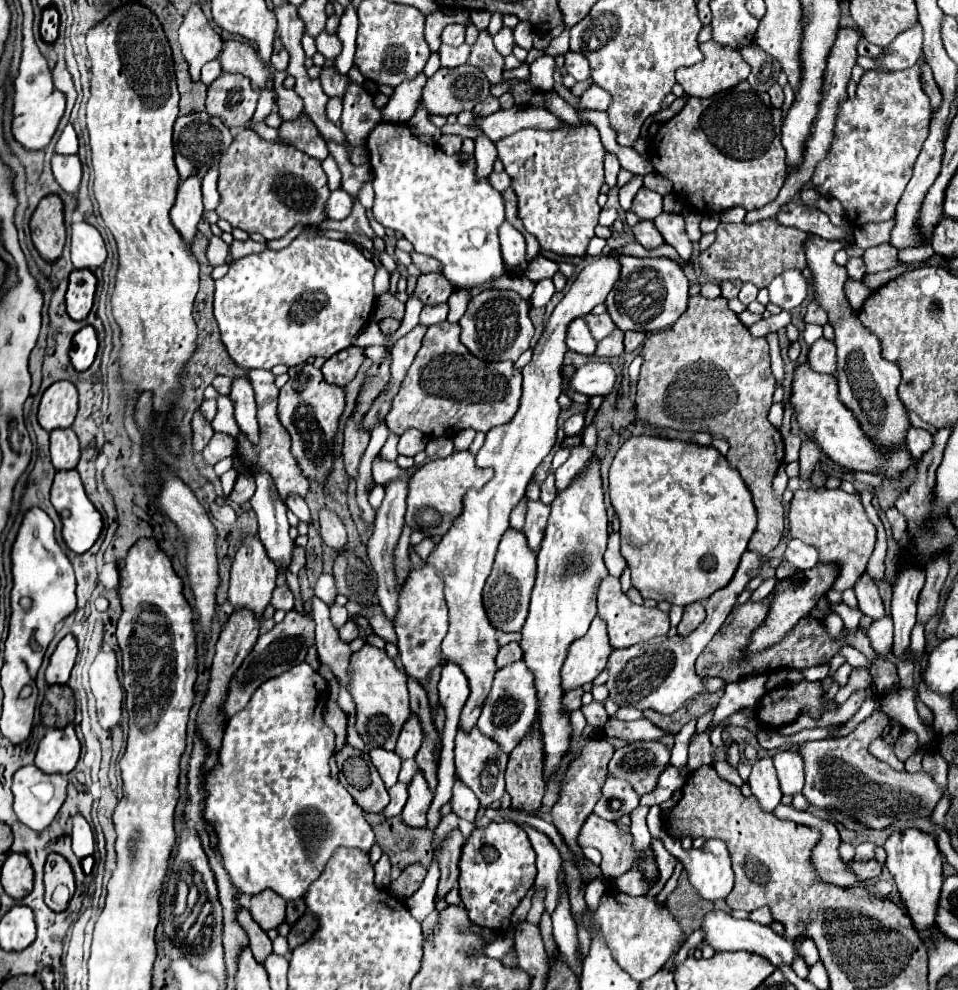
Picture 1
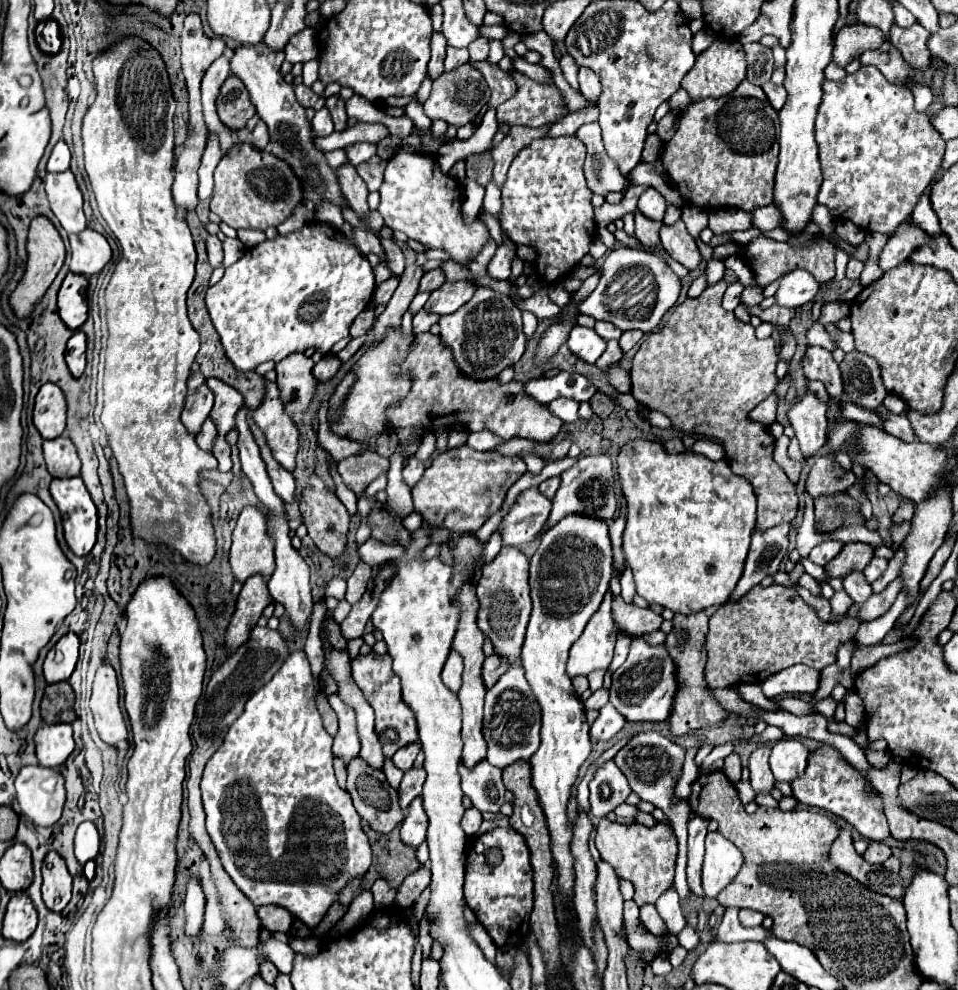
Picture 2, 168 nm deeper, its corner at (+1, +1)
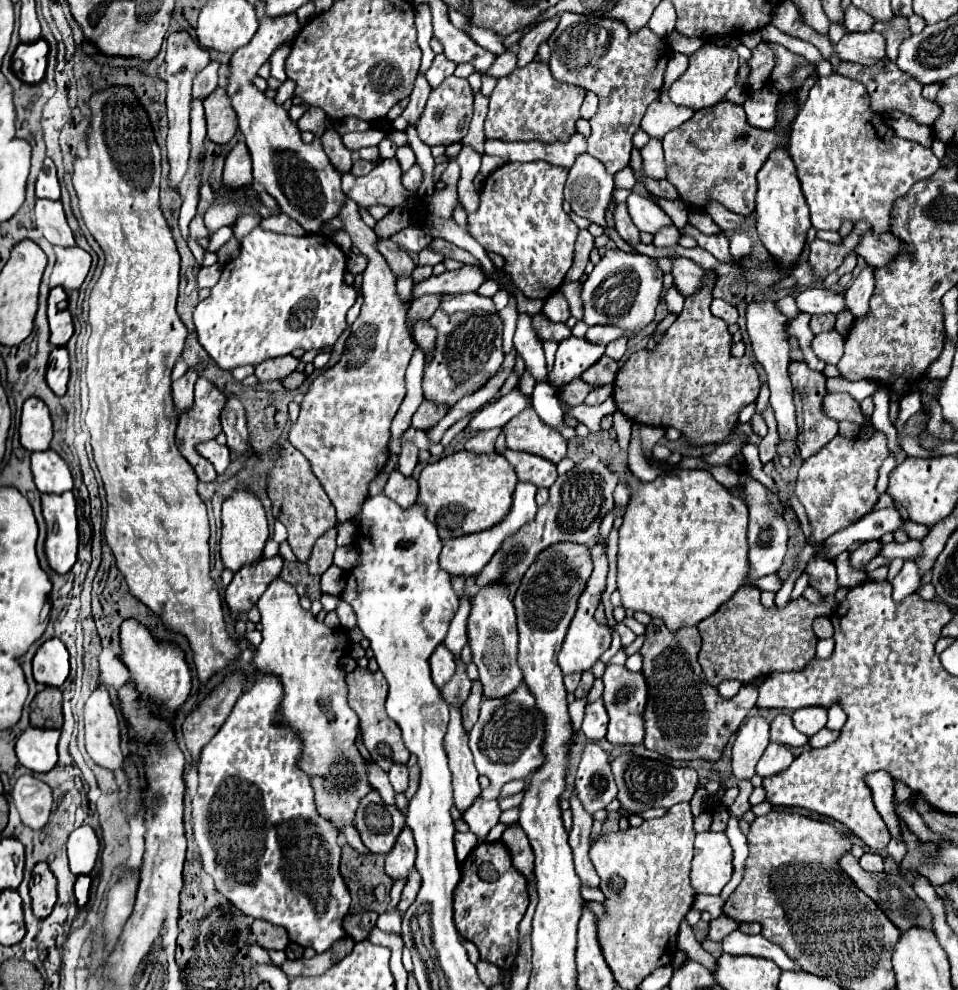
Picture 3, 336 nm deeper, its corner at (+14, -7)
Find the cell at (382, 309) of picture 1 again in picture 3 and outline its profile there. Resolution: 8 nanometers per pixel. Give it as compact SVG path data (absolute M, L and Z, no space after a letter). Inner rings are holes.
M350 253L348 259L346 259L346 267L348 267L348 271L354 273L354 275L362 273L362 271L366 269L366 265L368 265L368 259L362 257L362 253L358 253L358 255L356 255L356 253Z

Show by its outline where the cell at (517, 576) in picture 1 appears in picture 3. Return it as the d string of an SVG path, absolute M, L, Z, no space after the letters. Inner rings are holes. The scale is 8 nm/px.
M488 585L478 591L472 601L472 611L468 617L468 643L472 647L474 663L480 671L480 683L484 699L506 697L514 693L522 683L524 675L518 667L518 631L516 631L516 611L510 601L510 591L504 585Z

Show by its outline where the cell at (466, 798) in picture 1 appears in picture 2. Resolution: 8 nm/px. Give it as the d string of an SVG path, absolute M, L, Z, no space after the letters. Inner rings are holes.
M471 807L471 809L465 811L465 817L461 819L461 827L463 827L463 831L467 835L475 835L477 829L479 829L479 825L481 825L481 821L483 821L481 813L475 807Z

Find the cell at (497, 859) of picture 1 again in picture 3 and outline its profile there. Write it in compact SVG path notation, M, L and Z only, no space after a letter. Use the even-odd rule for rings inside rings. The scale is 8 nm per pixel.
M478 843L462 863L462 879L454 891L454 923L458 933L478 947L482 961L494 963L502 971L512 971L518 955L518 923L526 907L526 881L512 865L504 843Z

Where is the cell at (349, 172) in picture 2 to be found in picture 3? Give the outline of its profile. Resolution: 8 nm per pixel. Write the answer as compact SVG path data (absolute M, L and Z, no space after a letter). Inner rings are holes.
M346 199L346 205L342 207L340 219L344 221L344 231L350 233L354 245L364 253L370 263L364 271L364 283L362 283L362 309L358 319L350 327L350 337L346 341L346 349L340 357L340 361L322 371L308 387L302 405L300 415L292 423L288 431L288 441L308 459L312 473L318 477L320 485L324 487L326 495L330 497L332 505L336 507L338 521L354 519L362 507L362 503L368 497L368 485L370 481L384 469L390 451L388 451L388 439L390 439L390 423L396 415L404 395L404 373L412 359L412 353L416 349L416 343L412 339L412 333L408 329L408 305L398 297L396 291L396 277L390 269L390 265L384 261L384 257L376 251L376 233L370 229L358 215L358 205L352 199ZM350 359L366 359L362 365L356 365Z

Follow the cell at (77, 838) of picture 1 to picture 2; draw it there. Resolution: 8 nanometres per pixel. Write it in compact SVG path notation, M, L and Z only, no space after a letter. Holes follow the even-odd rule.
M83 821L75 833L75 857L81 865L85 865L89 859L95 859L97 853L99 853L99 831L95 823Z

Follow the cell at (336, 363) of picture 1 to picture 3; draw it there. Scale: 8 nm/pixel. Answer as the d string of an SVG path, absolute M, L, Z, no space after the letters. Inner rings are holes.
M294 371L294 373L290 373L288 377L284 377L282 385L284 385L286 389L294 391L294 389L298 389L298 387L304 383L304 379L306 379L306 375L304 375L304 373L300 373L300 371Z

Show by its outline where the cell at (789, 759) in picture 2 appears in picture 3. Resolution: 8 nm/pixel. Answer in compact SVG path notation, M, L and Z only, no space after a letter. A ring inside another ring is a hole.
M770 743L756 765L756 773L760 777L770 777L780 771L786 771L792 761L794 761L794 755L790 753L790 749L786 745Z

